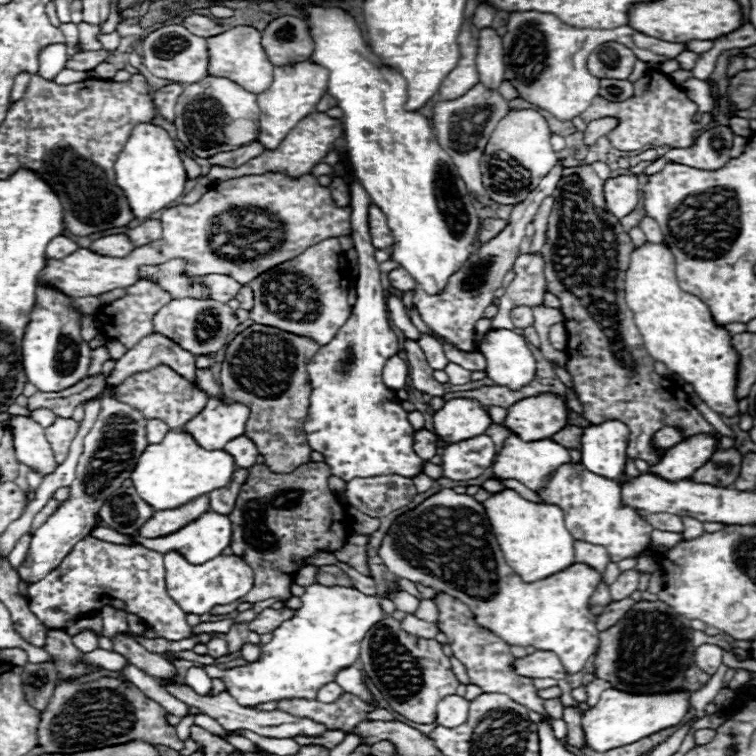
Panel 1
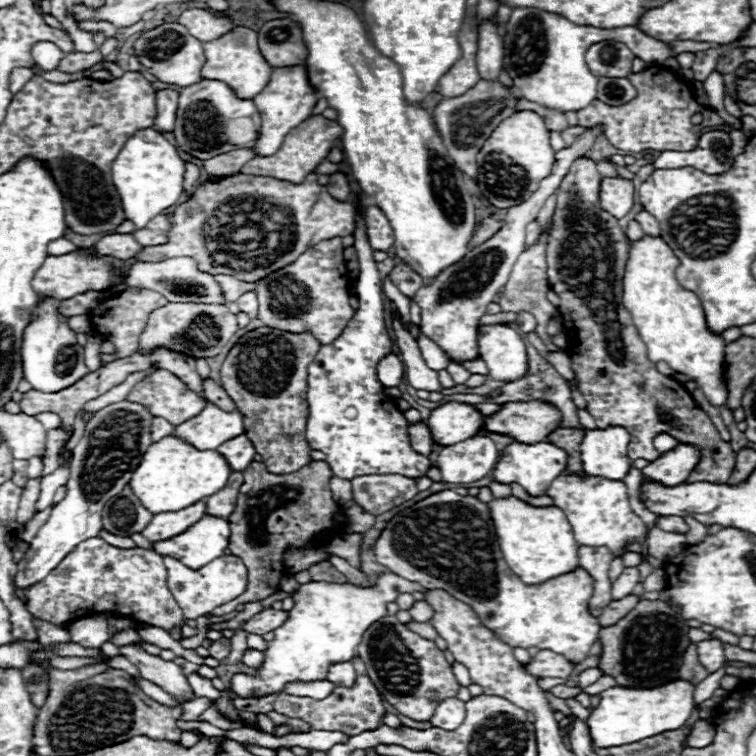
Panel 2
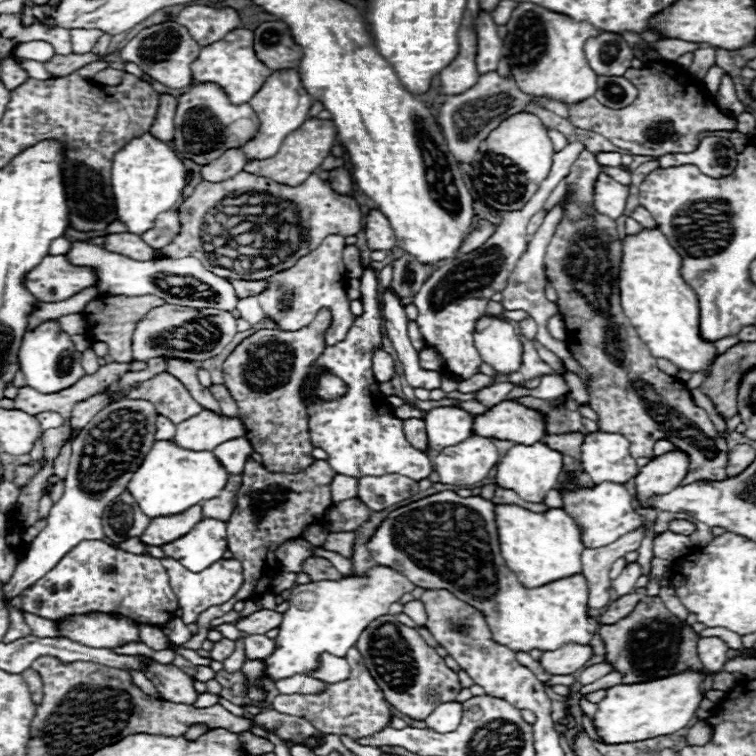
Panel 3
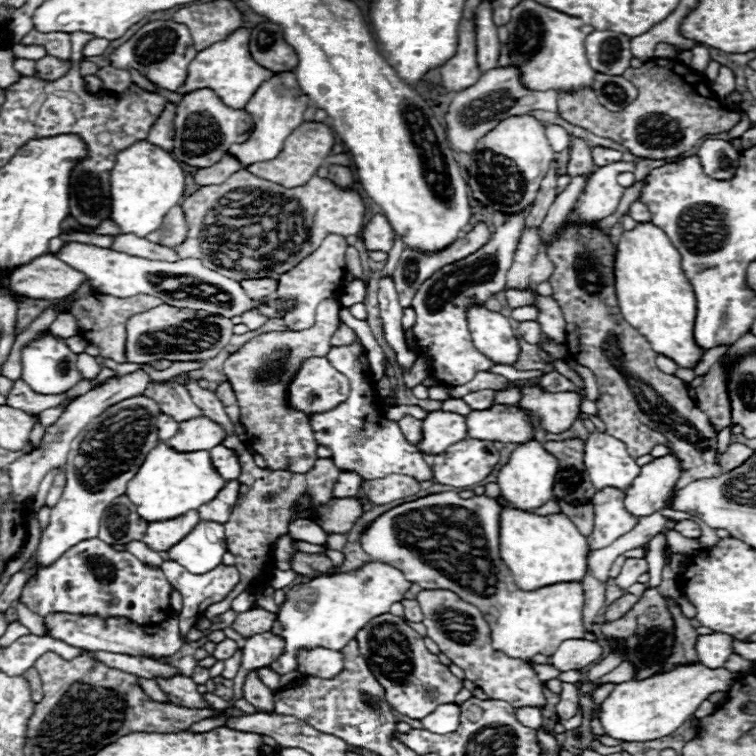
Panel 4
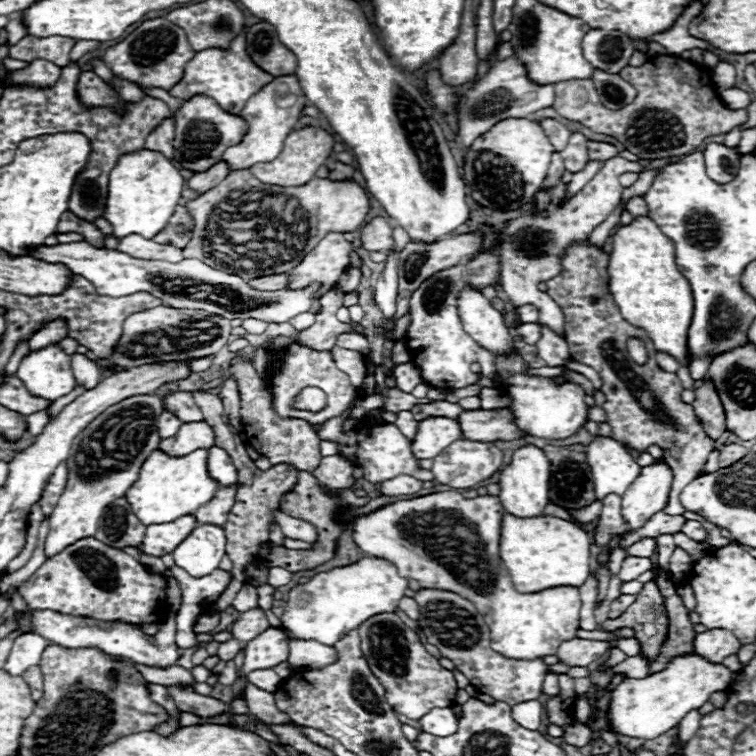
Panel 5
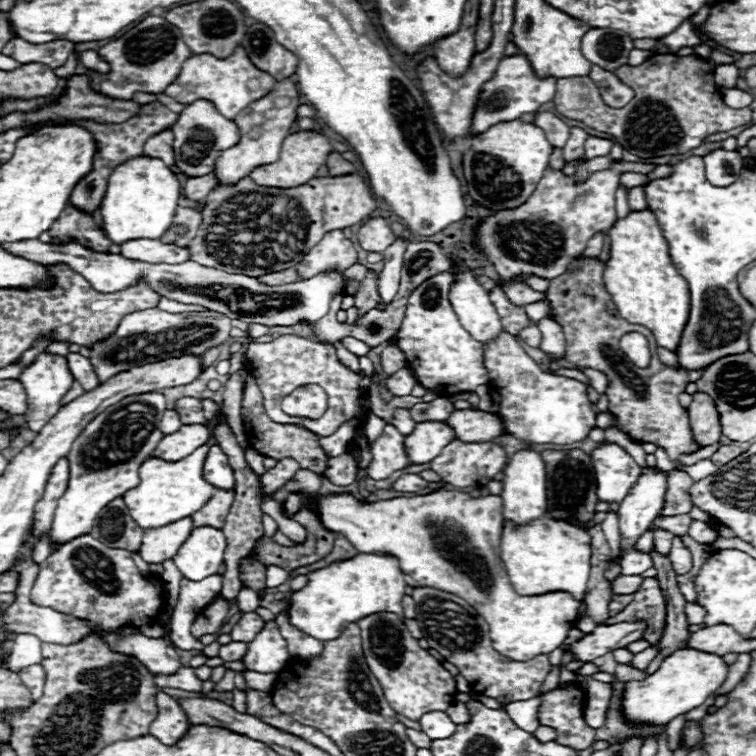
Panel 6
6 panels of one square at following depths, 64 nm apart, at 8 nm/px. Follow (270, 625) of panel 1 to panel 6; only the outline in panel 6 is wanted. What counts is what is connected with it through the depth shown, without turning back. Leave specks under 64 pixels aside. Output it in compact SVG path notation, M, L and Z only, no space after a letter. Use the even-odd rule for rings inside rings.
M244 612L242 618L234 624L230 636L234 642L250 642L264 628L264 620L254 612Z

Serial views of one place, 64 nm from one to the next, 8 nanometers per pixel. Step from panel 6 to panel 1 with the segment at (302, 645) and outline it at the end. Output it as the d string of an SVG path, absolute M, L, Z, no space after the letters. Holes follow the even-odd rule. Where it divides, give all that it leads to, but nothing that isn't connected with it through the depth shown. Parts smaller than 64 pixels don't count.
M348 666L344 670L338 670L336 674L336 680L334 680L342 690L346 692L354 692L358 696L362 696L364 700L370 698L370 692L364 688L362 684L362 672L358 666Z

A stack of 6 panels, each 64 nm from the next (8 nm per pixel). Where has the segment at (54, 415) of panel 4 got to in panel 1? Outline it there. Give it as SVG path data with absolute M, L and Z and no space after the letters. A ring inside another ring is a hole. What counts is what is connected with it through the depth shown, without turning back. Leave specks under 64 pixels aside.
M40 408L40 410L34 410L32 412L32 418L38 422L38 424L42 424L44 428L48 428L54 420L56 420L56 416L52 414L52 412L48 412L46 408Z

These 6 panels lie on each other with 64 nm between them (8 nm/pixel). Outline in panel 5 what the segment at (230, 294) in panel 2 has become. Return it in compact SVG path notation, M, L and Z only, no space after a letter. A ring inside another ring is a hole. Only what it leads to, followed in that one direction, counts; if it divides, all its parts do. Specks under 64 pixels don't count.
M272 274L272 276L262 276L262 278L254 278L250 280L250 284L254 284L254 288L262 288L262 290L278 290L284 288L288 284L290 274Z

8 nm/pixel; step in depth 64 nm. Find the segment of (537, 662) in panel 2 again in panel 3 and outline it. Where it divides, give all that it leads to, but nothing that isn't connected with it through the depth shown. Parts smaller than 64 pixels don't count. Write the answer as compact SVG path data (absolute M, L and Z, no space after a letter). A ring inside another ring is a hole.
M568 642L556 652L544 652L540 664L550 674L572 674L586 666L586 662L594 656L594 650L590 644L582 646L576 642Z

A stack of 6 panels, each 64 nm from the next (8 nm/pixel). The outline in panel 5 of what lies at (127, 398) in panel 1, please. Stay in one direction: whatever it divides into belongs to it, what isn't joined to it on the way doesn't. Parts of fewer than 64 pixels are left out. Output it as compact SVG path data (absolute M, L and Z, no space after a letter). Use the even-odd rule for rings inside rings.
M176 392L170 394L164 400L164 408L172 414L176 414L182 422L202 422L204 416L200 412L200 408L194 404L194 398L190 392Z

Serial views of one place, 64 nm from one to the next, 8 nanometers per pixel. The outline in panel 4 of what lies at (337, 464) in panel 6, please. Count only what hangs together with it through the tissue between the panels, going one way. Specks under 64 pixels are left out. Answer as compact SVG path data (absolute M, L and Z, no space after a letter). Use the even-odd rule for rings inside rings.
M190 382L186 388L190 390L194 404L204 412L204 416L210 418L212 422L220 424L226 430L226 438L222 440L222 444L236 452L238 462L242 466L242 472L240 472L240 478L238 478L238 482L240 482L238 500L236 500L236 506L232 508L230 520L224 524L224 528L226 528L226 546L228 546L228 552L234 554L234 558L236 558L236 568L238 568L238 574L240 574L240 582L234 586L234 590L222 602L208 607L208 612L204 616L212 620L212 618L224 614L226 610L230 610L232 600L240 592L244 592L246 588L252 588L258 578L262 578L262 570L264 570L264 574L268 574L272 570L272 562L268 562L268 560L270 560L270 550L272 550L274 540L280 534L288 534L288 520L290 518L306 518L306 514L294 514L292 512L294 500L306 490L314 496L314 500L318 504L330 500L332 490L334 490L342 470L334 464L332 458L318 458L316 466L306 474L294 474L290 470L262 470L262 468L258 468L254 464L254 458L252 458L250 450L246 450L244 442L234 432L234 426L232 426L230 418L226 416L224 408L222 408L222 402L216 398L216 394L210 392L210 390L200 388L198 382Z

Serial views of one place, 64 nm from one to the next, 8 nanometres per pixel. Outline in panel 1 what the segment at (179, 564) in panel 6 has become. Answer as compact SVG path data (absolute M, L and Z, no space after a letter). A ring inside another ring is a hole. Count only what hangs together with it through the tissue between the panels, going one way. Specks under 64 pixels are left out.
M208 512L206 516L194 520L194 524L182 528L182 532L174 532L174 536L162 536L158 540L140 538L136 542L162 554L178 552L190 564L198 566L220 556L222 550L230 544L230 538L232 538L232 528L228 516L218 516L214 512Z

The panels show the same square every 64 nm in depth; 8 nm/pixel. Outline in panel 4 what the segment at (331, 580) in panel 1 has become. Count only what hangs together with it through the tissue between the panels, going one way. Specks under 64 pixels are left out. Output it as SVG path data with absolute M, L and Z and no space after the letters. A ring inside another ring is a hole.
M296 552L290 558L290 566L296 574L306 574L310 578L316 578L320 574L334 574L330 558L326 554L304 554Z

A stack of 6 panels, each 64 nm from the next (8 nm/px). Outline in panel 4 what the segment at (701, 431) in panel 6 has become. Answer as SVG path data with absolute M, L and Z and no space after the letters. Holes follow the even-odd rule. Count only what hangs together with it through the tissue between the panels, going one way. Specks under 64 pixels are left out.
M714 364L714 368L704 376L704 382L696 388L696 406L708 416L714 432L730 426L726 376L718 364Z

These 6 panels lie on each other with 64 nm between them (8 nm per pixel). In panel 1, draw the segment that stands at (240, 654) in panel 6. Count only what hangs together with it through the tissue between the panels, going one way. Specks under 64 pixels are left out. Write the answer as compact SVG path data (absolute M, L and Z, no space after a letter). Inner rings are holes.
M212 638L206 646L208 646L208 656L220 658L220 656L228 654L228 644L226 644L224 638Z

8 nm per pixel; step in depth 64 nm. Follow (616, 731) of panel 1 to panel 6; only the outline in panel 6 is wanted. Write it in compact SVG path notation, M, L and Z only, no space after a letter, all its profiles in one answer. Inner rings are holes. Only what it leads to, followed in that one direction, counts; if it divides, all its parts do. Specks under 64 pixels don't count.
M694 648L676 650L670 656L666 656L660 664L660 668L646 676L646 680L628 682L624 690L624 714L634 724L654 724L654 726L666 726L672 718L678 714L684 714L696 706L700 706L710 692L714 692L718 686L724 684L728 676L728 664L722 660L722 656L710 654L710 652L698 652Z

